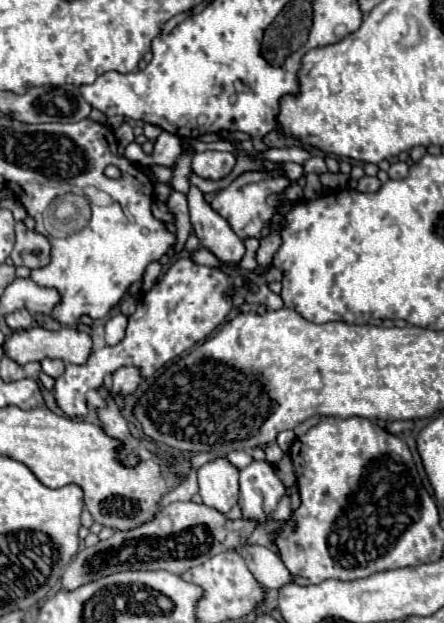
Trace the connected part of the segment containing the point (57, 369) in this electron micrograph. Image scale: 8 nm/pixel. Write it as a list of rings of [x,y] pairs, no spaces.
[[[44,359],[42,361],[42,371],[50,375],[52,379],[58,379],[64,373],[64,363],[60,359]]]

